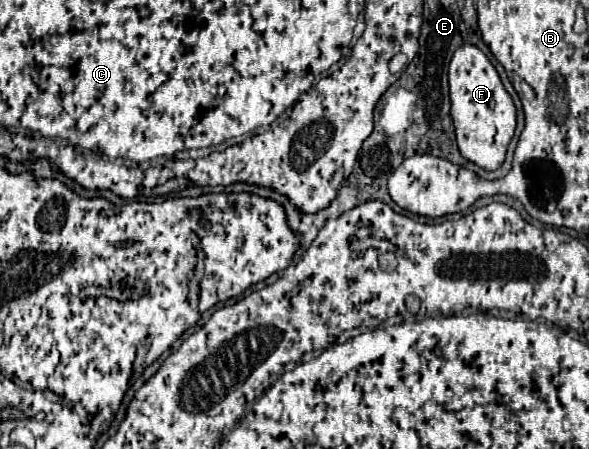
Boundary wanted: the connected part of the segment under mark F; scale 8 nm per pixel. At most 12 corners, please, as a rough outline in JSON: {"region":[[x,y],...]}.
{"region":[[477,46],[449,64],[451,118],[461,154],[503,164],[517,112]]}

